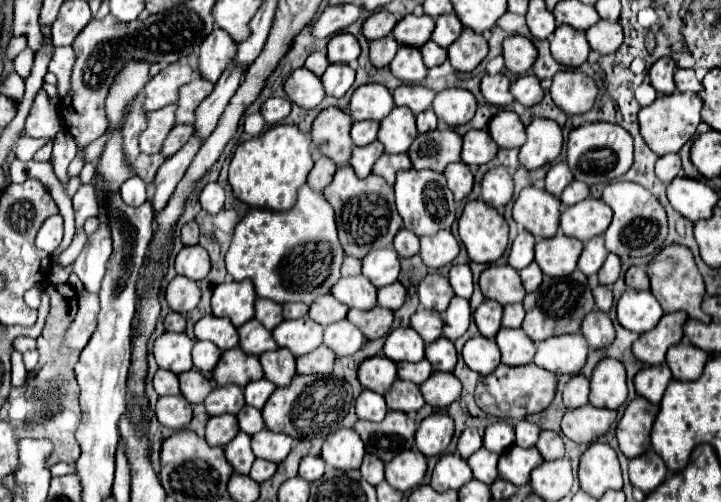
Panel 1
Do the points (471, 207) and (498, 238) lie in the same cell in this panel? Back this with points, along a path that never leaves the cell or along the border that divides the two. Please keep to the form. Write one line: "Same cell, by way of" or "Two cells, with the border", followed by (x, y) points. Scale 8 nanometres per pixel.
Same cell, by way of (483, 223)

